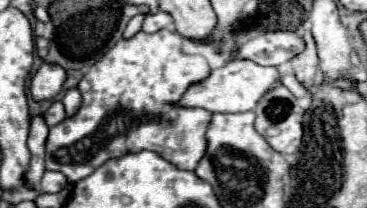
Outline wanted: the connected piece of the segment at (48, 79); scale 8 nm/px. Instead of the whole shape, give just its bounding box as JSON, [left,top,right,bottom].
[29,64,67,102]

